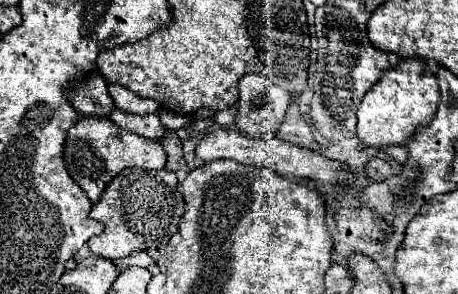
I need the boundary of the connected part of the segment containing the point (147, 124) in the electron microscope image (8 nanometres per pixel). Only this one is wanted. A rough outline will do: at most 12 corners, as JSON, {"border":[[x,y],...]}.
{"border":[[113,107],[109,119],[153,141],[165,133],[157,113]]}

